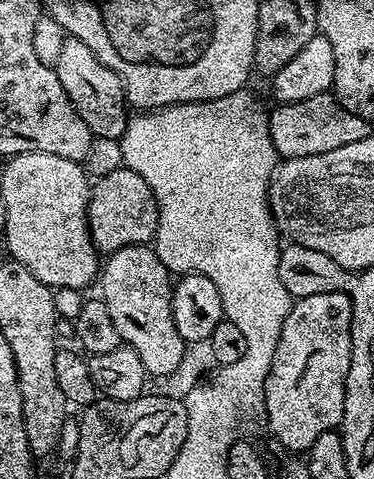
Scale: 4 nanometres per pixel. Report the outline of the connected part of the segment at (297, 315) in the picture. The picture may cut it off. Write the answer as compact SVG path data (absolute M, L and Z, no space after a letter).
M322 292L322 296L297 298L284 317L282 336L270 364L264 385L263 413L268 413L268 426L272 434L288 450L307 452L322 436L322 432L336 430L344 420L346 380L352 359L352 300L347 293Z

